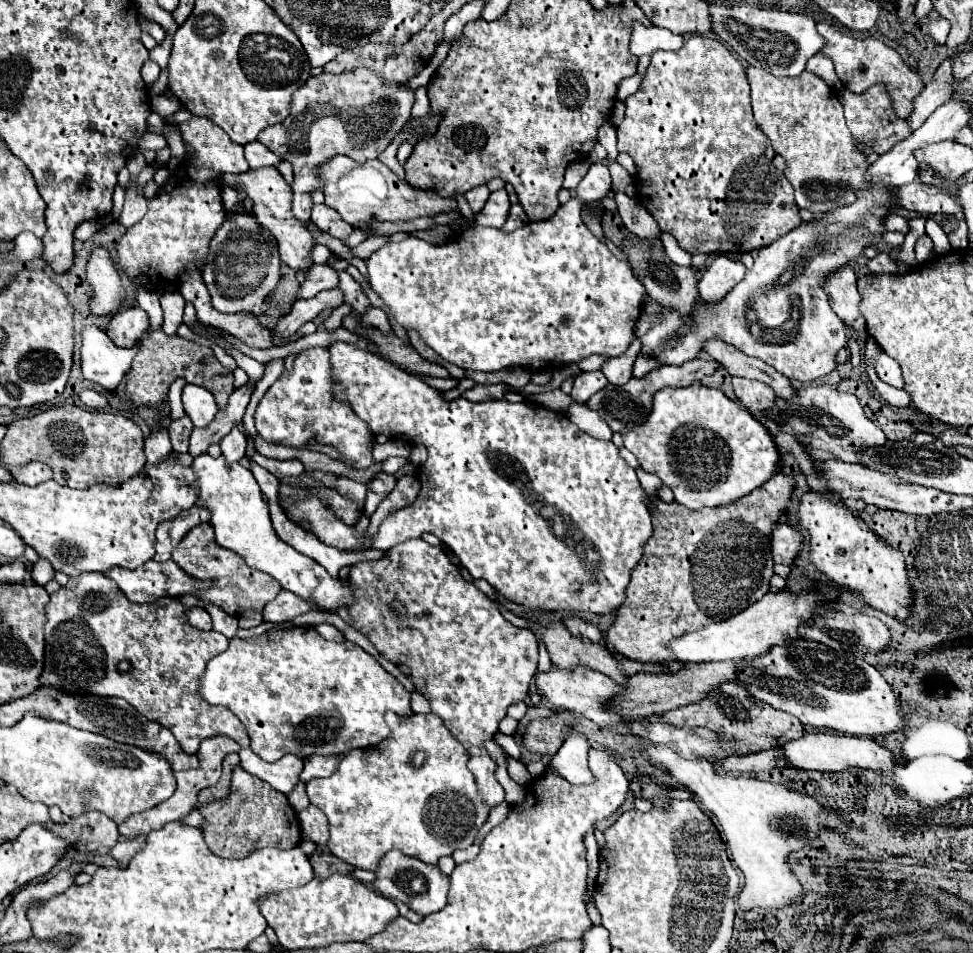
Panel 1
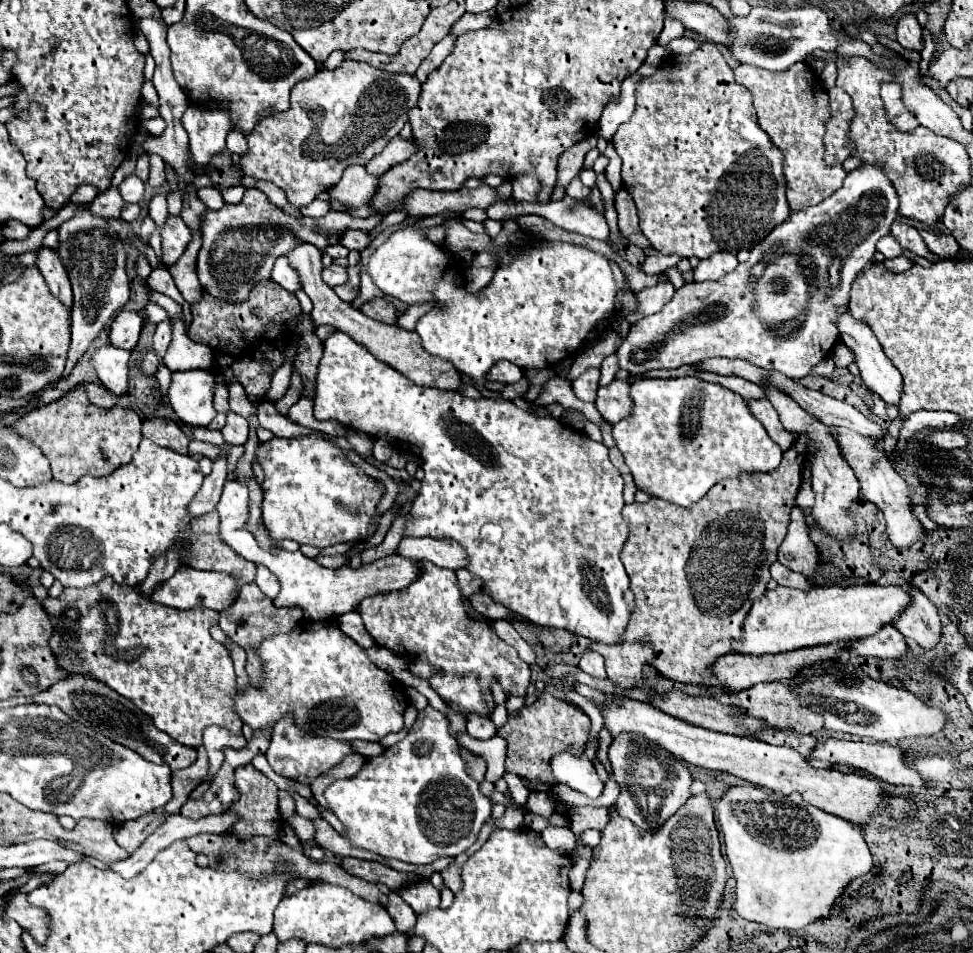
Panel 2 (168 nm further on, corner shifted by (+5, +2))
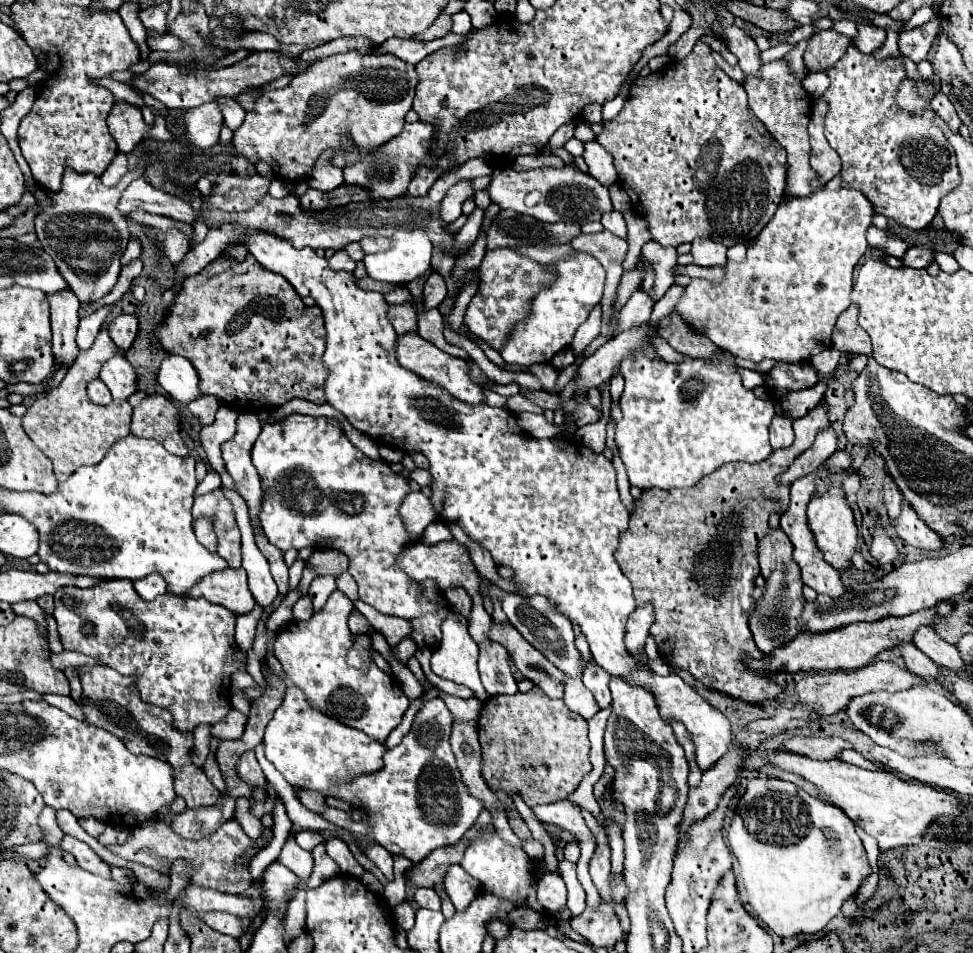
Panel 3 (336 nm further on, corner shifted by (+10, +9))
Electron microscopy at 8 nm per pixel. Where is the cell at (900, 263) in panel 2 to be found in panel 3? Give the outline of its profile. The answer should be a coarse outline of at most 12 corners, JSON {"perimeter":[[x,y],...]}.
{"perimeter":[[912,246],[900,260],[910,268],[926,268],[932,250]]}

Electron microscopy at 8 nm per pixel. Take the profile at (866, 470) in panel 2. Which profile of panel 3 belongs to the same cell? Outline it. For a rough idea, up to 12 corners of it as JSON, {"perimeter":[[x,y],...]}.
{"perimeter":[[902,498],[902,512],[892,522],[896,534],[922,550],[944,544]]}

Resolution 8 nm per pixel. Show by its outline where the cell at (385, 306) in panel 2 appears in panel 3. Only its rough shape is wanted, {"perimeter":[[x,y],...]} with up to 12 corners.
{"perimeter":[[408,302],[390,304],[388,320],[396,334],[416,330],[416,312]]}

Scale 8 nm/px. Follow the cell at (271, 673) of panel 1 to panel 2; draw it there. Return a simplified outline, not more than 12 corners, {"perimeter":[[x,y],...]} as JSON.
{"perimeter":[[337,623],[265,639],[263,687],[235,695],[253,731],[379,741],[405,687]]}

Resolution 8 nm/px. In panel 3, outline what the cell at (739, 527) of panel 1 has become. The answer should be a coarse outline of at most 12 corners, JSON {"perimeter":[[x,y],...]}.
{"perimeter":[[794,444],[686,490],[644,490],[616,560],[660,656],[744,702],[758,544]]}

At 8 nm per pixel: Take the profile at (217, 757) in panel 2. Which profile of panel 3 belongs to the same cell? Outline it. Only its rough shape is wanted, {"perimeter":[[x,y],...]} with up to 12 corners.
{"perimeter":[[238,710],[210,728],[212,738],[236,740],[242,736],[246,716]]}

